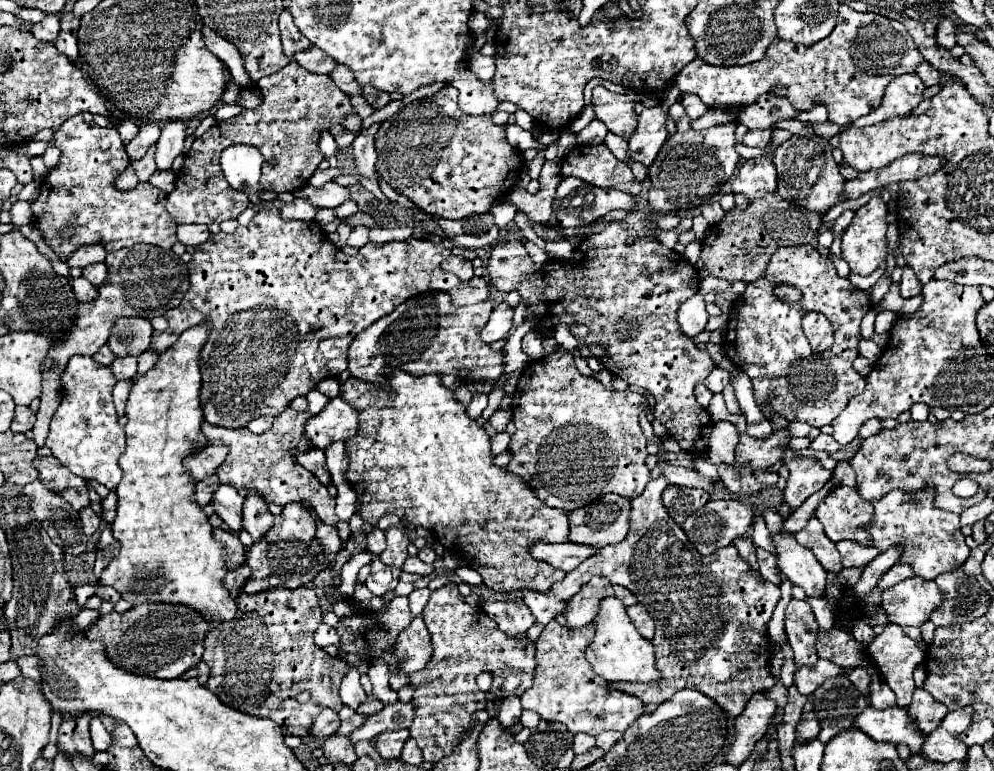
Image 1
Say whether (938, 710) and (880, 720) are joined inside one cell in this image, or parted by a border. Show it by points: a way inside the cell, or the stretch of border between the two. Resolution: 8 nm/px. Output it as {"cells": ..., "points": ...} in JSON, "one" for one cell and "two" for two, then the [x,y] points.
{"cells":"two","points":[[908,708],[909,713],[916,719],[917,727],[919,727],[919,729],[923,733],[925,733],[926,736]]}

